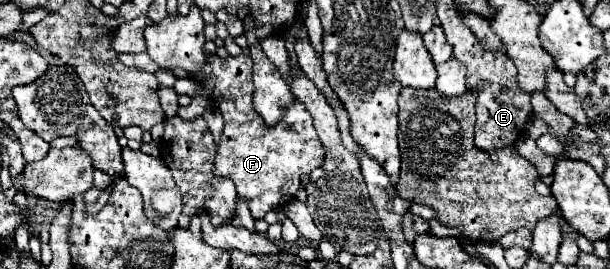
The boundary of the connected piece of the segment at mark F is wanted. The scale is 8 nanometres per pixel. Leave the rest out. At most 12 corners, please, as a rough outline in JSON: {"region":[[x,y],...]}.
{"region":[[212,55],[224,117],[214,173],[252,217],[294,199],[324,147],[300,103],[274,127],[252,105],[248,55]]}

